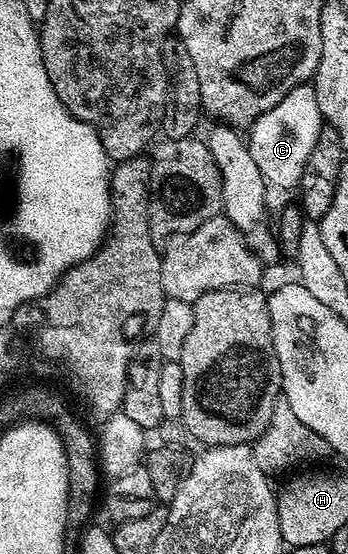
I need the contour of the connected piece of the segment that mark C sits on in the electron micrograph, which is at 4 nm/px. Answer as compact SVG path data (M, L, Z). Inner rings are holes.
M311 83L290 90L290 94L286 94L278 106L270 106L266 114L251 124L246 132L247 146L265 185L299 189L302 170L306 170L306 158L310 158L310 153L314 151L314 142L318 142L318 134L325 124L318 110L316 89Z

